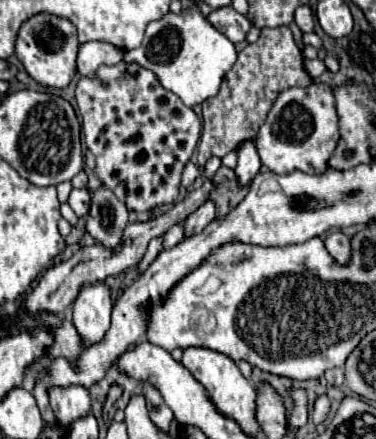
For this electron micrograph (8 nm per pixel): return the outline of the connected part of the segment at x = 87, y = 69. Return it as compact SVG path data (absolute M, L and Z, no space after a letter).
M84 42L78 48L78 72L84 76L92 76L98 66L108 64L114 66L122 60L122 50L114 44L104 42Z

